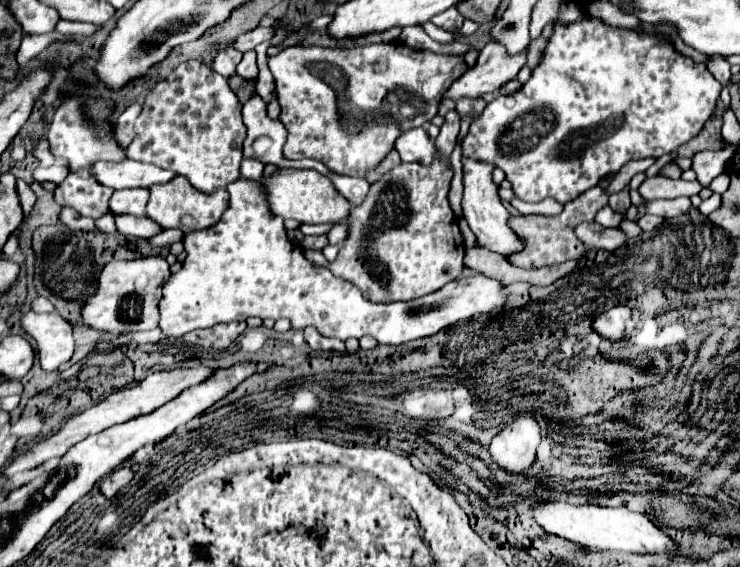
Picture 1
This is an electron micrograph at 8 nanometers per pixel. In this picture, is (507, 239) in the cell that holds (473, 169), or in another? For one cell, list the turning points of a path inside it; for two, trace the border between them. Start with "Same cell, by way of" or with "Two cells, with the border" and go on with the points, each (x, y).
Same cell, by way of (479, 206)

